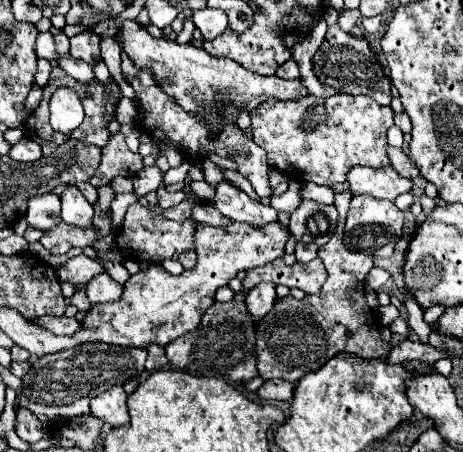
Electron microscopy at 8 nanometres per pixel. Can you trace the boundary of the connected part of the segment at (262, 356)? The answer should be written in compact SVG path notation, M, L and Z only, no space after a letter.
M339 222L331 240L319 246L319 258L329 272L327 282L319 294L307 296L303 300L281 298L275 302L271 312L259 320L257 336L257 370L263 380L281 378L287 382L297 382L309 372L319 370L327 360L339 352L355 354L365 360L385 358L391 344L399 344L403 338L393 336L391 342L383 342L379 330L373 326L373 310L365 302L365 278L373 268L371 256L355 254L343 244L343 224Z

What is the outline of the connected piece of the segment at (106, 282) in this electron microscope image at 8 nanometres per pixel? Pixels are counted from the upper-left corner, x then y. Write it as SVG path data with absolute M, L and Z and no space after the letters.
M99 274L95 278L91 278L85 286L85 294L87 298L95 304L95 302L115 302L121 298L123 294L123 284L115 282L111 276L107 274Z

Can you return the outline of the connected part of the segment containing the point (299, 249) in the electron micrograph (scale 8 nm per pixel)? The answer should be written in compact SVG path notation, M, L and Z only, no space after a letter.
M297 242L297 246L295 246L295 260L299 264L305 264L311 258L317 258L317 246L305 244L305 242Z

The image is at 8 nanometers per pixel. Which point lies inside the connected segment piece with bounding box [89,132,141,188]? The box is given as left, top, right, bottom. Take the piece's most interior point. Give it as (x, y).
(118, 160)

